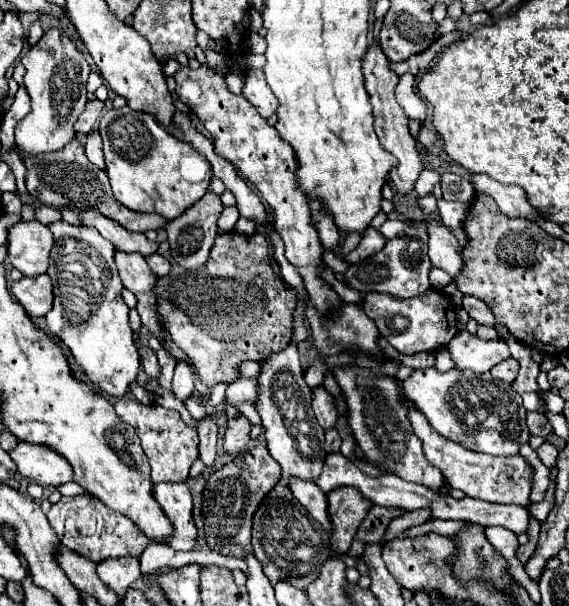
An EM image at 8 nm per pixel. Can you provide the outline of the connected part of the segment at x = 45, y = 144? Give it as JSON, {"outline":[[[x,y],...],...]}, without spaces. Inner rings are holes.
{"outline":[[[56,28],[48,30],[40,42],[22,56],[22,64],[26,68],[24,86],[32,98],[32,110],[16,126],[16,146],[24,158],[62,150],[62,146],[76,138],[74,124],[86,106],[90,66],[84,54],[78,52],[74,40]]]}

